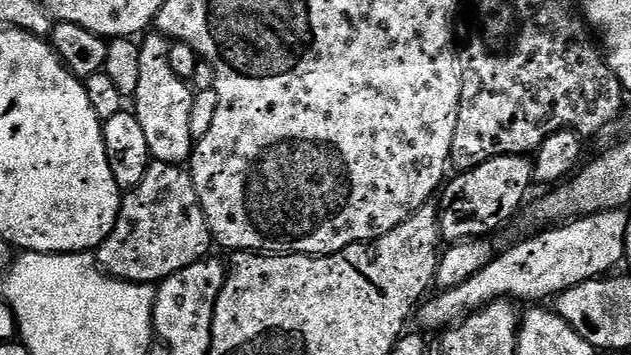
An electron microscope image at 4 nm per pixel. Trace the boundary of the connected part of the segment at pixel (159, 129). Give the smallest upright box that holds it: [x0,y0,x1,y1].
[135,34,195,166]

